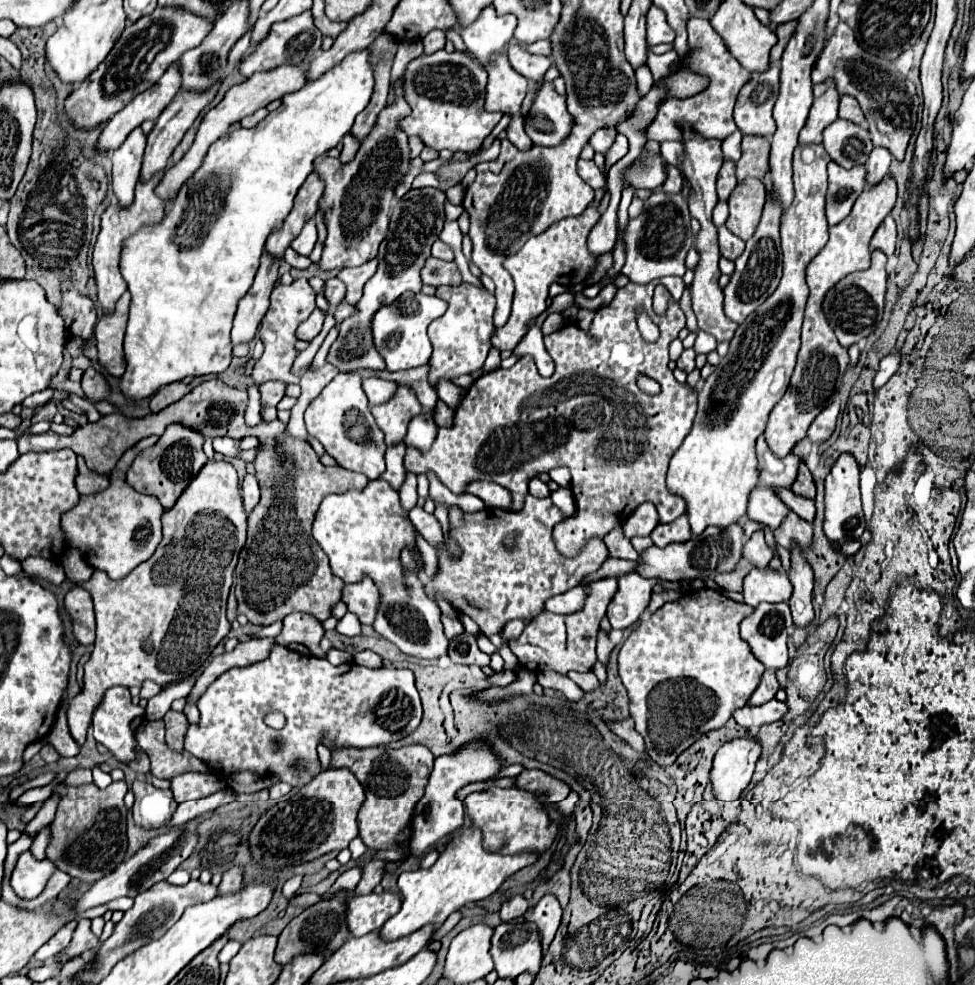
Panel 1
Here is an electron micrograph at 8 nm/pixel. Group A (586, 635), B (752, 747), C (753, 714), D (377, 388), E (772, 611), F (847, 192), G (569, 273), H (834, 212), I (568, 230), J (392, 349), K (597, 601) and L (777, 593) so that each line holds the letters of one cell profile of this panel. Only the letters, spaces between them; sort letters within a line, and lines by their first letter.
A K
B
C
D
E
F H
G I
J
L

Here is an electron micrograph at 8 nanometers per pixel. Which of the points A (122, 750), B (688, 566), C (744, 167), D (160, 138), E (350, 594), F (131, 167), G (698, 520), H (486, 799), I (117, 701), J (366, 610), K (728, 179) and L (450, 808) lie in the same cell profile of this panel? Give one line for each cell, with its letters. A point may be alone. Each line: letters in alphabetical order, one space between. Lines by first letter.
A I
B
C
D
E J
F
G
H
K
L

